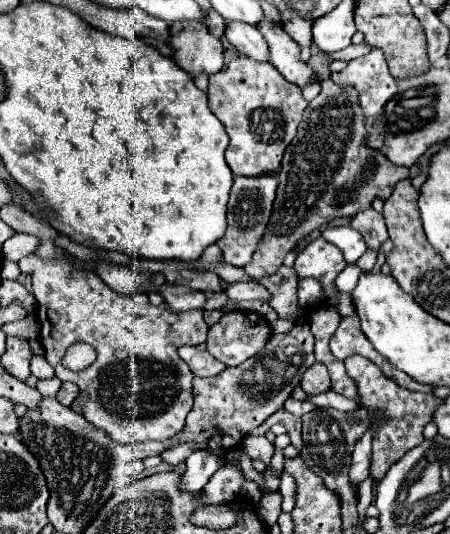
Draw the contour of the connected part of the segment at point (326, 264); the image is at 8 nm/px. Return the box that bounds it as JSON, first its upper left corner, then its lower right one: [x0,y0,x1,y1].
[296,238,346,302]

